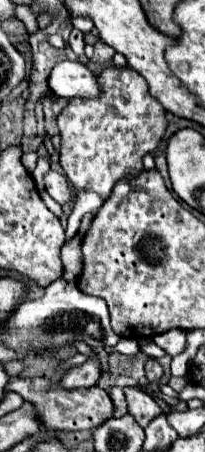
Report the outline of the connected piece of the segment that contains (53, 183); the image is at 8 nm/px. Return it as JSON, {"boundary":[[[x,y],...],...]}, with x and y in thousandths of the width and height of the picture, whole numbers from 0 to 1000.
{"boundary":[[[234,378],[215,387],[215,409],[224,409],[224,423],[254,431],[254,440],[273,440],[293,454],[312,454],[322,445],[341,445],[361,436],[351,418],[332,414],[322,392],[273,378]]]}

